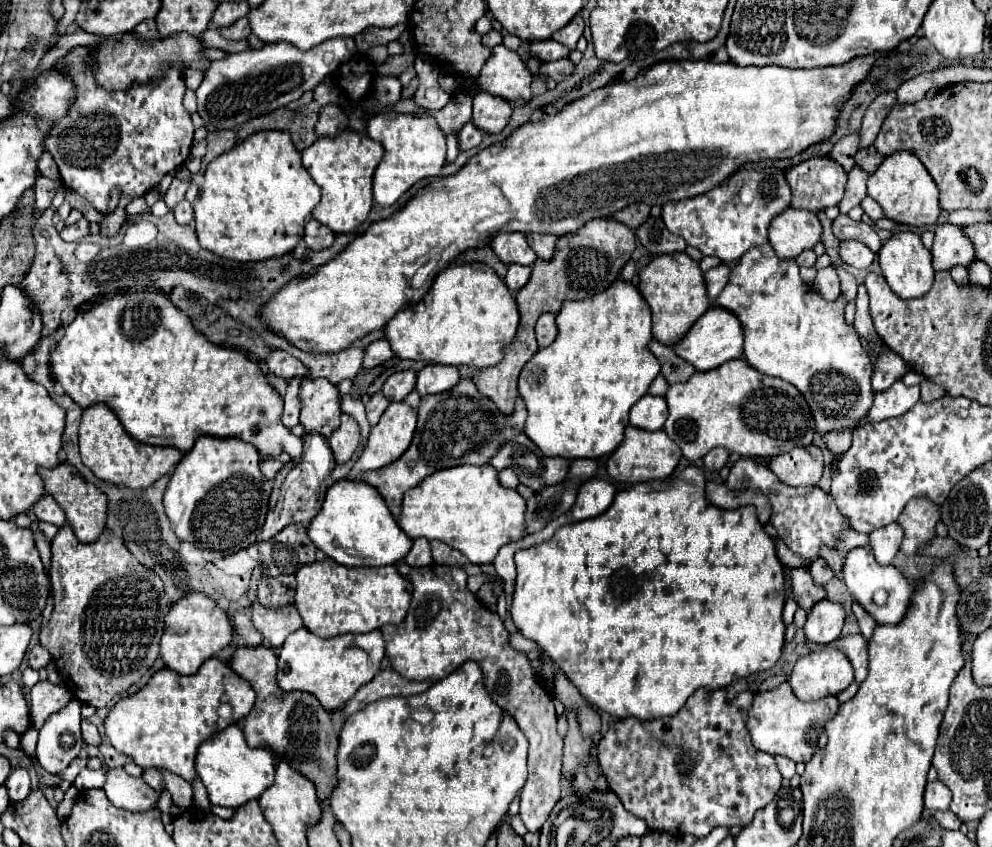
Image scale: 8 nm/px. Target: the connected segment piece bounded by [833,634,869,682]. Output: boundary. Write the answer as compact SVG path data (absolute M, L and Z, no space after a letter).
M853 634L853 636L845 636L843 640L833 642L835 648L841 648L847 658L851 660L853 668L855 668L855 682L863 682L867 676L867 666L869 666L869 652L867 652L867 640L861 634Z

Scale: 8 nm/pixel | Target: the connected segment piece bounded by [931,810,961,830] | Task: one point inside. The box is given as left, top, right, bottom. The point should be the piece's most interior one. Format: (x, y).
(948, 818)

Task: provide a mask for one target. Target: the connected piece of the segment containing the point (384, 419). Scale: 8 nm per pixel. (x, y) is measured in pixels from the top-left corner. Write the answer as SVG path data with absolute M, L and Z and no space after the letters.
M391 402L383 412L379 424L371 428L363 454L355 462L353 472L377 470L395 462L411 444L417 424L415 408L405 402Z

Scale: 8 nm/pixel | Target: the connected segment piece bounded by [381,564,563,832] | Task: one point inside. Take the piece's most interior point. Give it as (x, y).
(446, 624)

